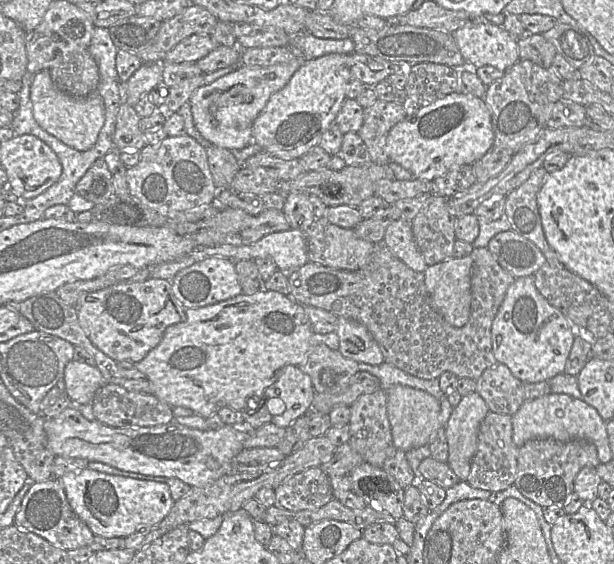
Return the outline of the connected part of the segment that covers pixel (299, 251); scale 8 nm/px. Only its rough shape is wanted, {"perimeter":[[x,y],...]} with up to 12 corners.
{"perimeter":[[271,233],[231,260],[270,257],[293,272],[310,262],[305,233]]}

